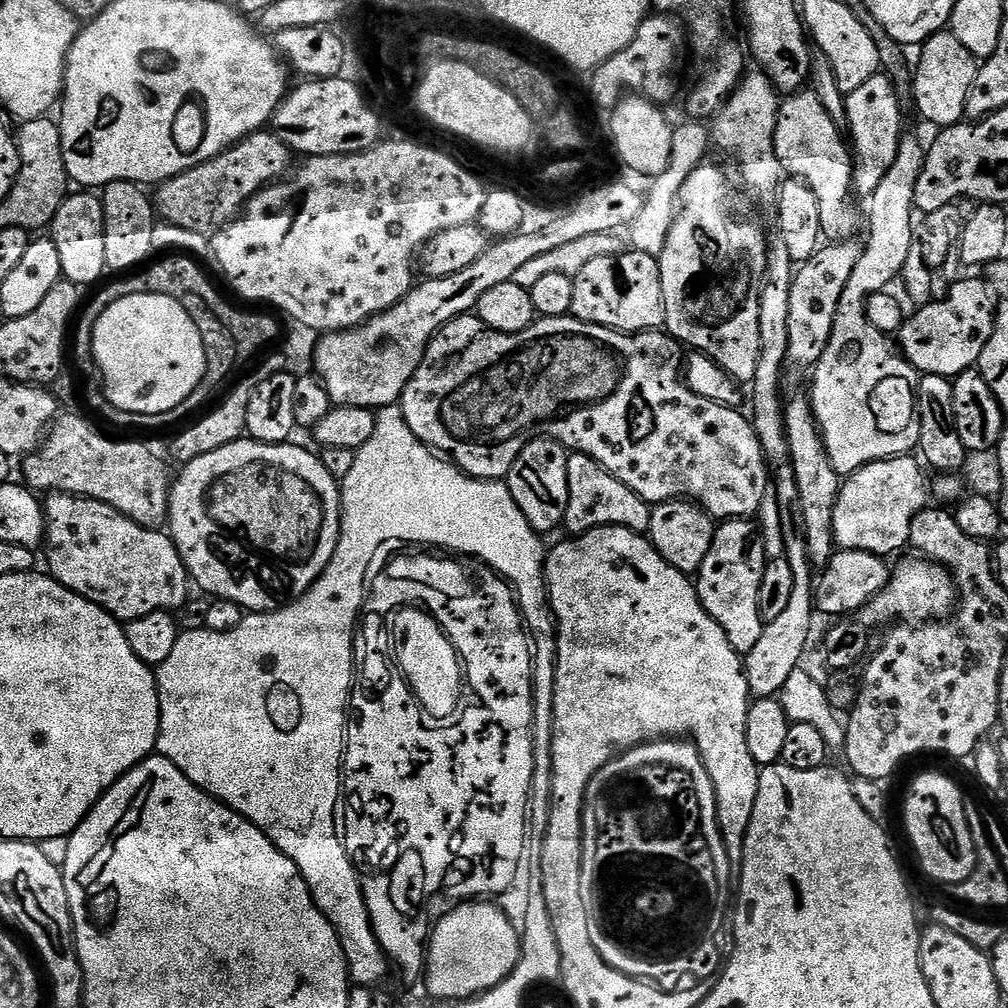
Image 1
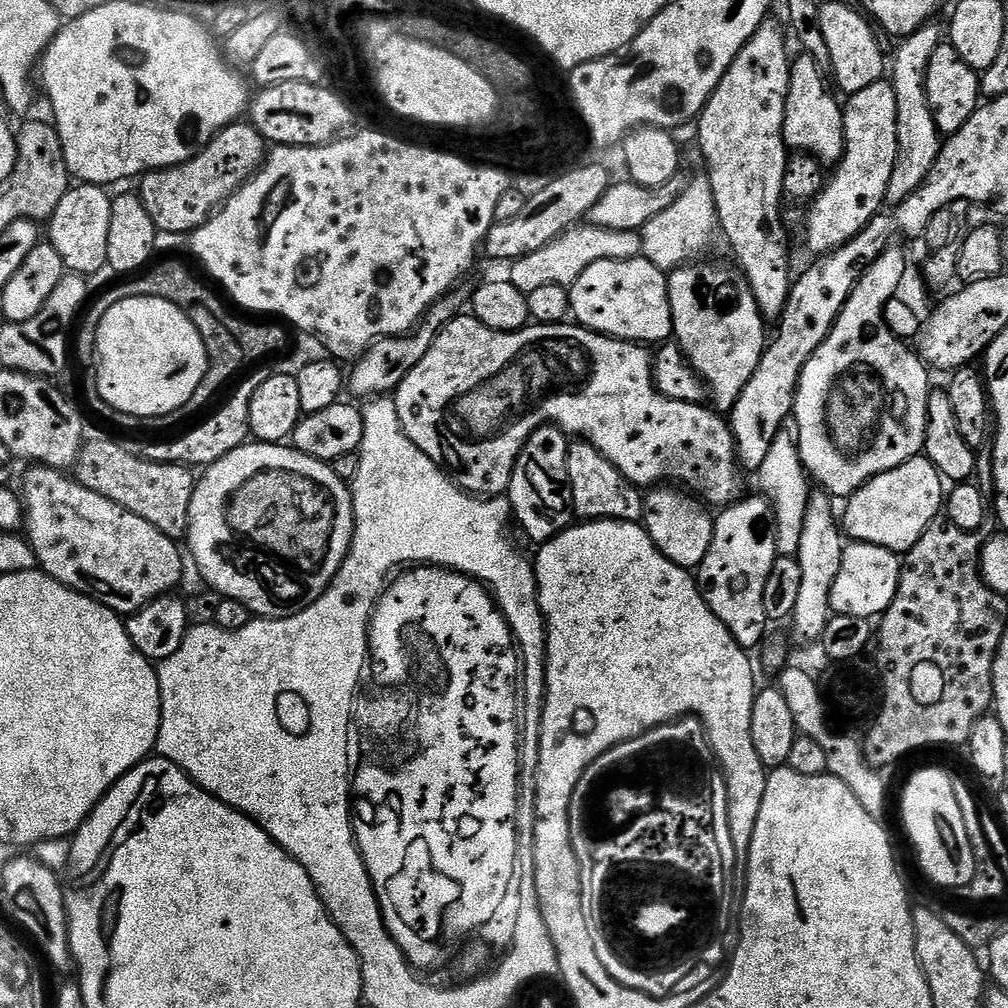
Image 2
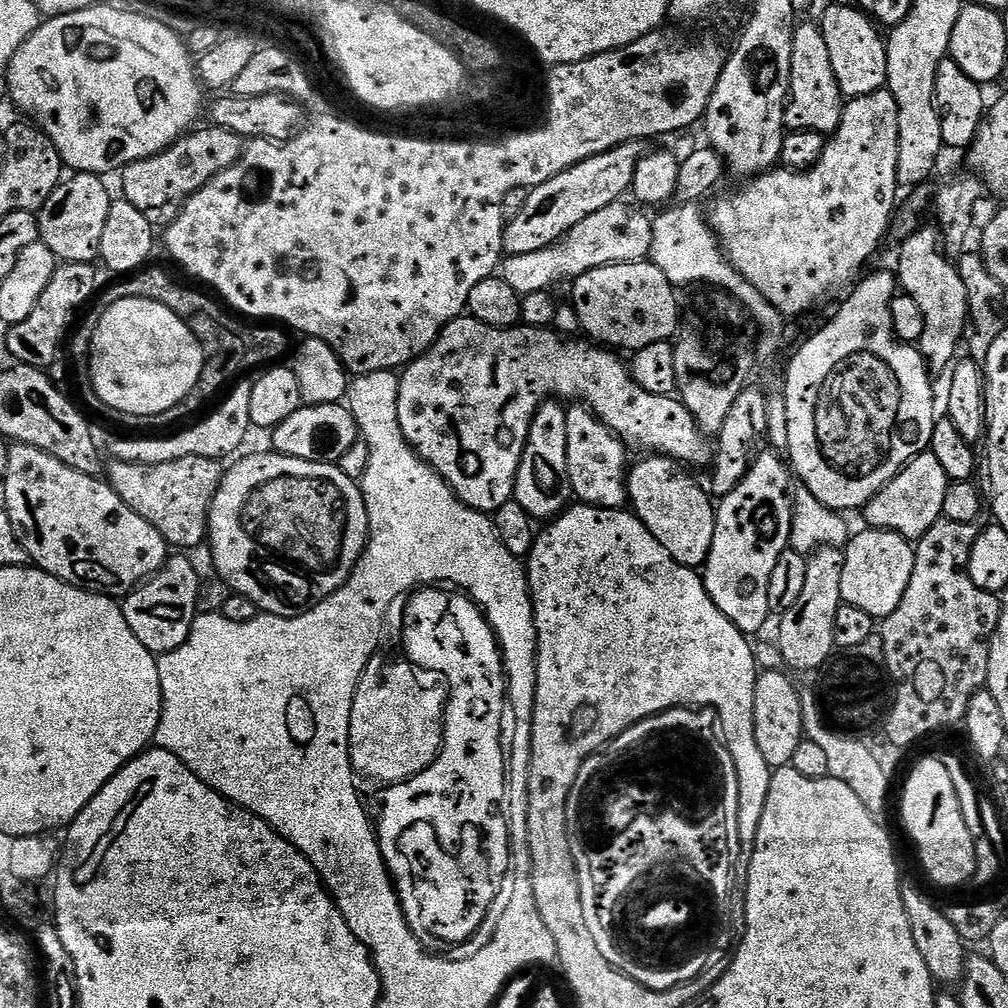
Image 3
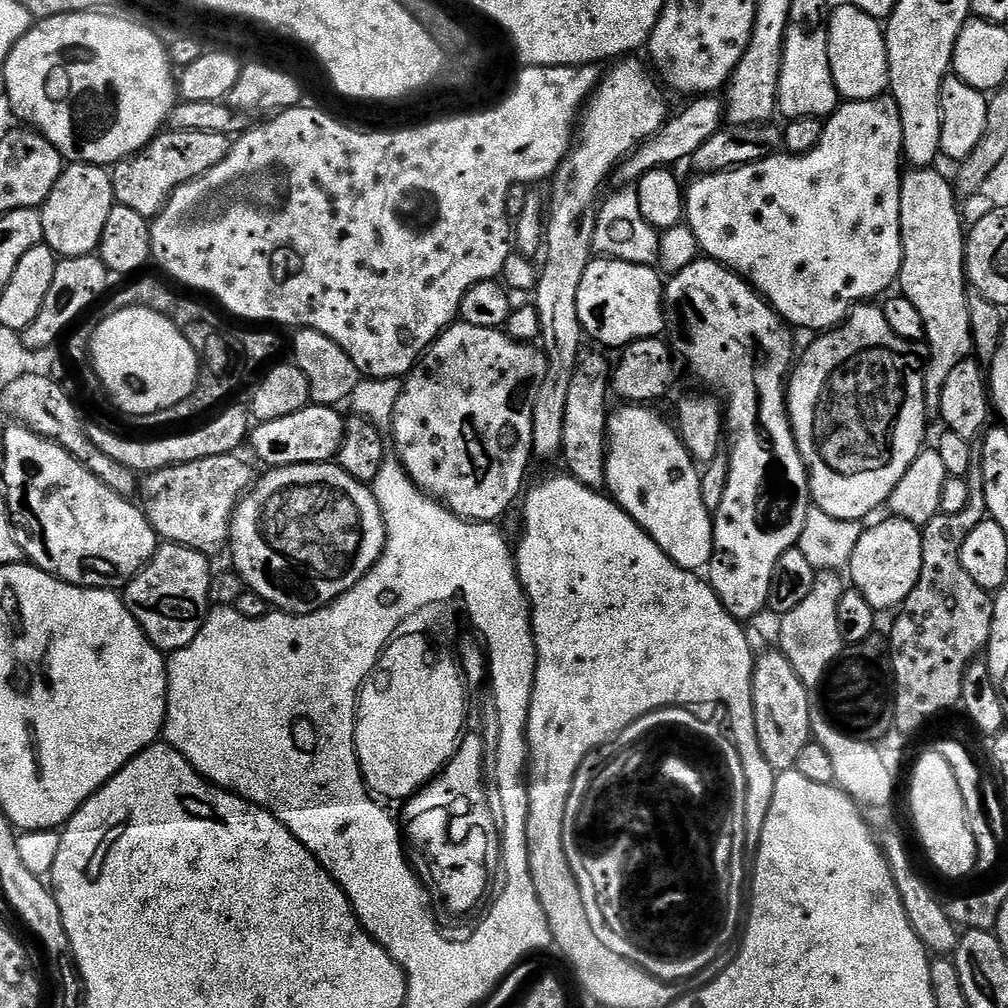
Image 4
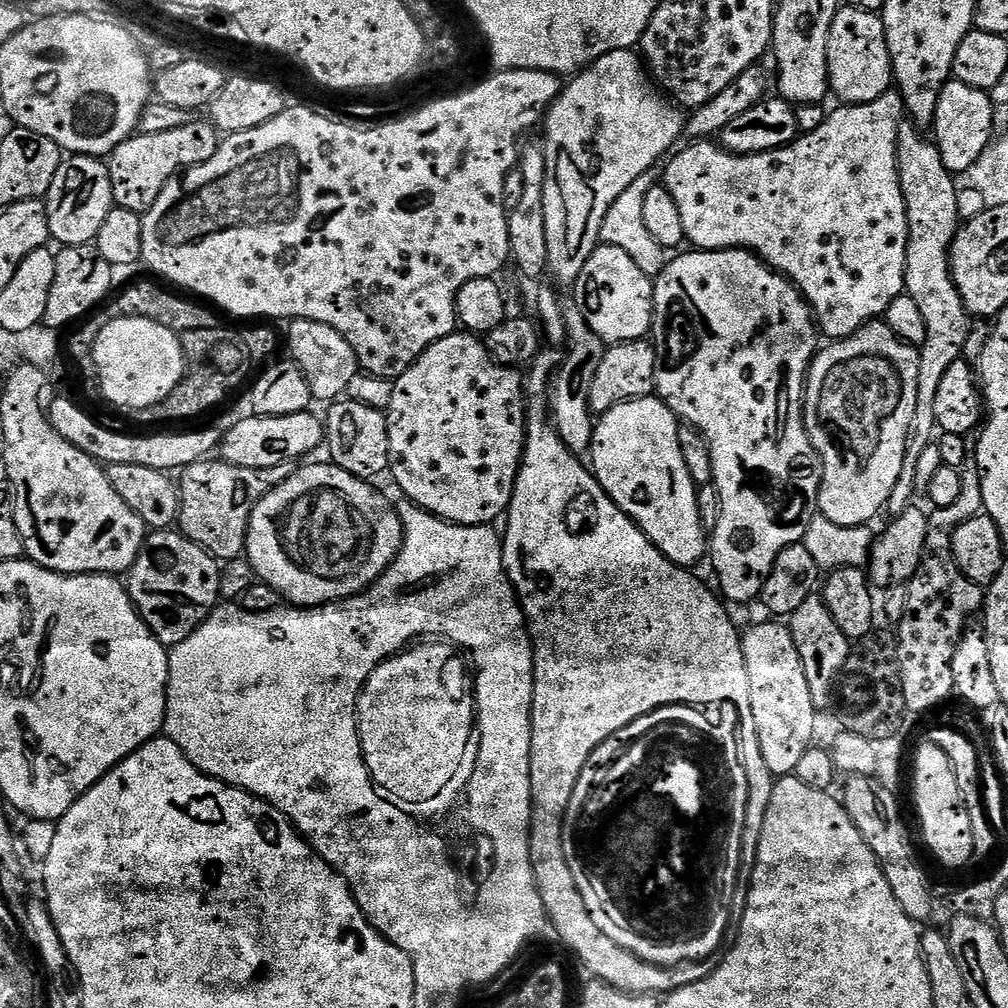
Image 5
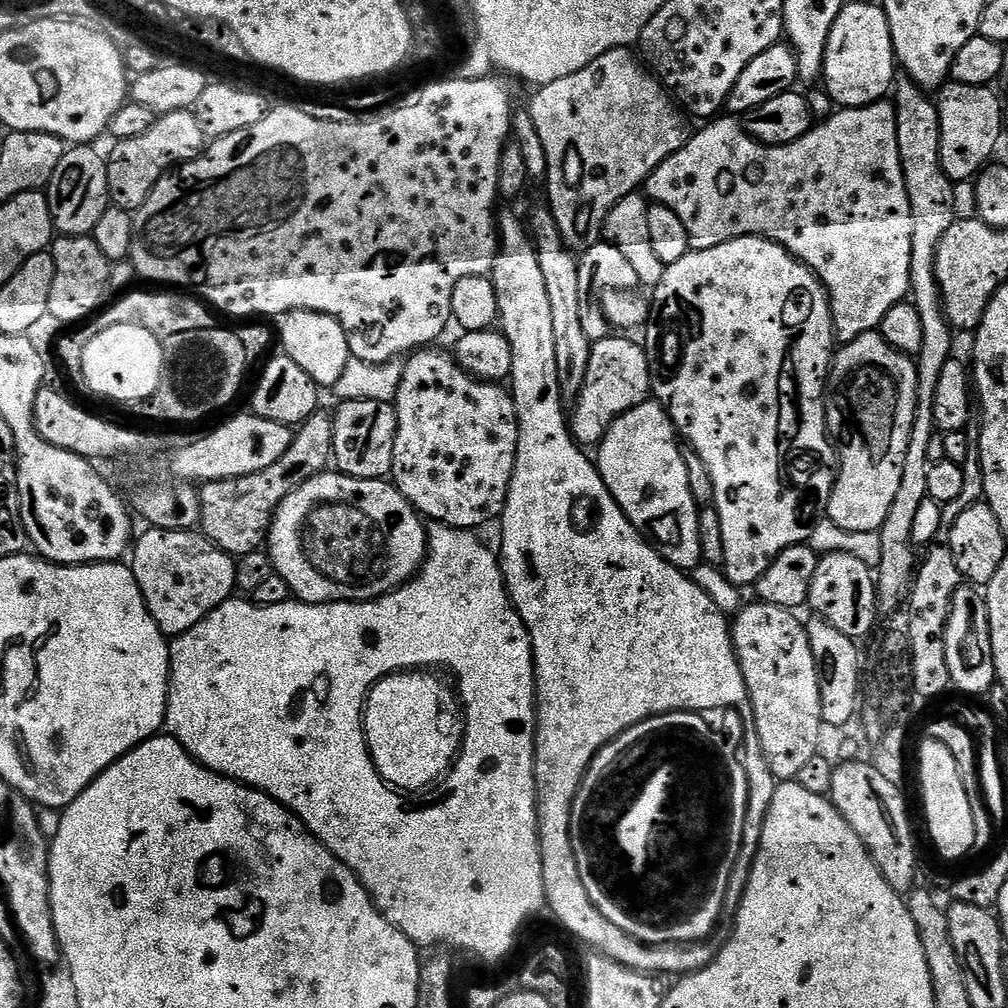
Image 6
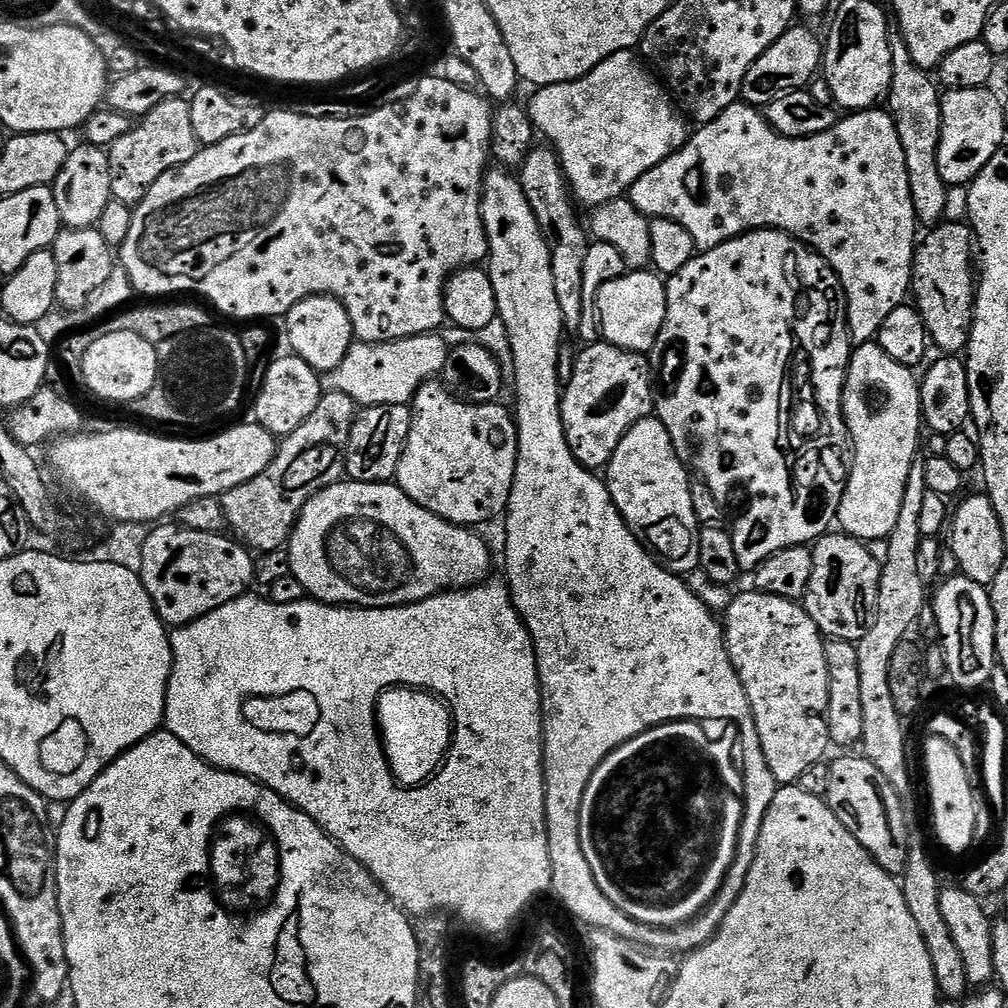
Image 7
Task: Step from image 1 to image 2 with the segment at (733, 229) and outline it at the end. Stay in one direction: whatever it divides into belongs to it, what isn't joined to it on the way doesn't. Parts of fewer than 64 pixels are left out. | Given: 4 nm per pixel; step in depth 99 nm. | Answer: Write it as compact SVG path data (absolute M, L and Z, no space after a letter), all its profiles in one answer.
M702 262L693 263L691 266L681 266L668 276L672 331L675 343L680 345L688 363L692 365L697 376L708 385L710 400L715 411L728 414L738 402L740 392L746 386L746 382L750 382L760 361L760 356L764 352L766 321L750 290L747 276L741 274L735 267L732 269L727 268L724 264L700 263Z

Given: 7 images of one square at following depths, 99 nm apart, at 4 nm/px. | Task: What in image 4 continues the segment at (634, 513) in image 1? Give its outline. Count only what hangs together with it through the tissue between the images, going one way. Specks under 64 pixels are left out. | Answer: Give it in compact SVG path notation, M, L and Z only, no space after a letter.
M591 350L585 351L572 371L566 397L566 418L562 422L562 460L568 463L567 475L588 488L605 487L608 461L608 396L610 397L610 364Z

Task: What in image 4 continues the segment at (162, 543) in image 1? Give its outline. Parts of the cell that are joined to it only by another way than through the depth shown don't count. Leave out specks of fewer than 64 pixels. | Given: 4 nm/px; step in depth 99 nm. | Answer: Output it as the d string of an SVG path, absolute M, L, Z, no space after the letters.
M12 422L9 425L4 432L4 484L8 487L6 489L8 513L12 515L12 526L16 529L18 546L22 546L25 557L42 571L49 572L50 575L64 580L67 584L77 584L79 588L123 589L148 565L158 547L156 531L150 526L143 511L131 499L114 494L114 490L110 490L110 486L102 486L102 482L98 482L98 478L94 478L94 474L90 474L90 470L86 470L86 466L82 466L82 462L74 459L62 446L58 446L52 440L47 440L46 437L40 436L19 422Z

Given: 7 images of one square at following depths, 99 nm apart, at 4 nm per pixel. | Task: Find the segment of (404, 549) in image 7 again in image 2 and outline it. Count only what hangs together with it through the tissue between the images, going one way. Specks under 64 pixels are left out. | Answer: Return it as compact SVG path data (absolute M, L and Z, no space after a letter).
M246 442L241 448L236 448L230 454L218 458L218 462L207 465L196 482L196 489L190 498L190 514L188 515L188 535L186 548L192 551L192 560L200 567L200 576L205 580L211 591L226 600L242 602L252 611L253 617L266 620L290 618L302 610L309 608L330 586L330 582L338 574L346 554L350 550L350 542L354 534L354 506L352 505L352 489L333 470L331 463L315 460L306 454L297 452L291 446L284 444L261 444L259 442Z

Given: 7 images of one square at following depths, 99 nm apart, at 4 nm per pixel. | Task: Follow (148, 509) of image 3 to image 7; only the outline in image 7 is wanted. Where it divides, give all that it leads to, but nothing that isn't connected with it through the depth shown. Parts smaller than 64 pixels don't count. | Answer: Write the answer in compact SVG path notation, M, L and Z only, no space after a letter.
M324 392L314 414L294 434L279 441L270 466L258 478L250 478L250 482L242 482L242 486L234 486L234 490L219 497L225 522L235 539L260 554L279 552L287 545L306 502L323 488L341 483L345 475L344 452L357 411L357 404L346 394Z

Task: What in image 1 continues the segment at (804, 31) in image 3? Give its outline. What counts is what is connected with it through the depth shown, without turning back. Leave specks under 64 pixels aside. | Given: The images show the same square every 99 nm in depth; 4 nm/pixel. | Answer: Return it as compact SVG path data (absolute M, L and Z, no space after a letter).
M815 90L791 93L781 103L776 125L778 162L789 177L804 180L814 190L815 197L822 206L823 235L832 242L851 237L856 228L856 208L852 205L854 156L846 140L844 145L844 140L840 137L840 127Z

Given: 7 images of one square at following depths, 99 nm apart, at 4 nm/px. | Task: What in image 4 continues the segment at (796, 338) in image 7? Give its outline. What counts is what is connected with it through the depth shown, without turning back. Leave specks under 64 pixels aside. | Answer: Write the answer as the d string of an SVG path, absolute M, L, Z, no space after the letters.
M697 258L680 272L670 276L670 279L664 285L664 310L667 327L676 331L689 370L708 387L705 389L711 390L717 397L722 398L726 405L727 435L729 437L736 436L736 441L732 444L732 452L727 453L728 481L726 482L726 494L722 494L722 506L718 506L718 510L714 514L712 525L714 552L712 553L712 563L706 572L706 579L712 585L712 589L716 591L716 597L723 602L724 609L730 615L735 616L737 620L748 622L756 618L754 616L758 615L760 611L763 613L767 609L770 578L774 574L774 566L778 562L778 558L782 558L782 554L786 554L790 549L799 545L800 535L806 526L806 518L810 511L808 467L805 466L802 454L796 445L796 439L792 433L792 423L788 421L788 402L786 399L786 381L794 364L794 355L792 356L792 335L794 335L794 332L789 325L785 324L783 318L772 308L771 304L748 281L740 277L738 273L729 270L725 264L707 258Z

